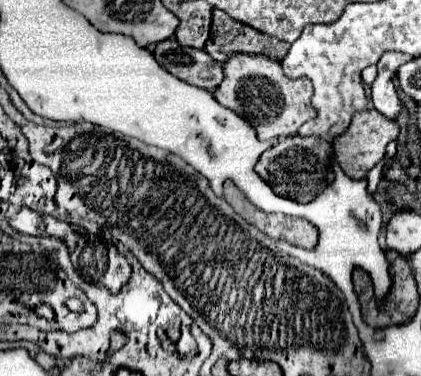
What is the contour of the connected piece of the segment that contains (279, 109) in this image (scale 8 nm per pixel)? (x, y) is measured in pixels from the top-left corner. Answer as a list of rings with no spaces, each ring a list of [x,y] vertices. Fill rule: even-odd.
[[[233,54],[223,64],[223,72],[225,78],[215,90],[215,98],[219,100],[219,104],[231,108],[241,118],[245,118],[257,130],[259,140],[293,136],[299,126],[315,118],[315,108],[311,106],[311,82],[307,82],[307,78],[285,78],[281,64],[275,60],[269,60],[267,56]]]

